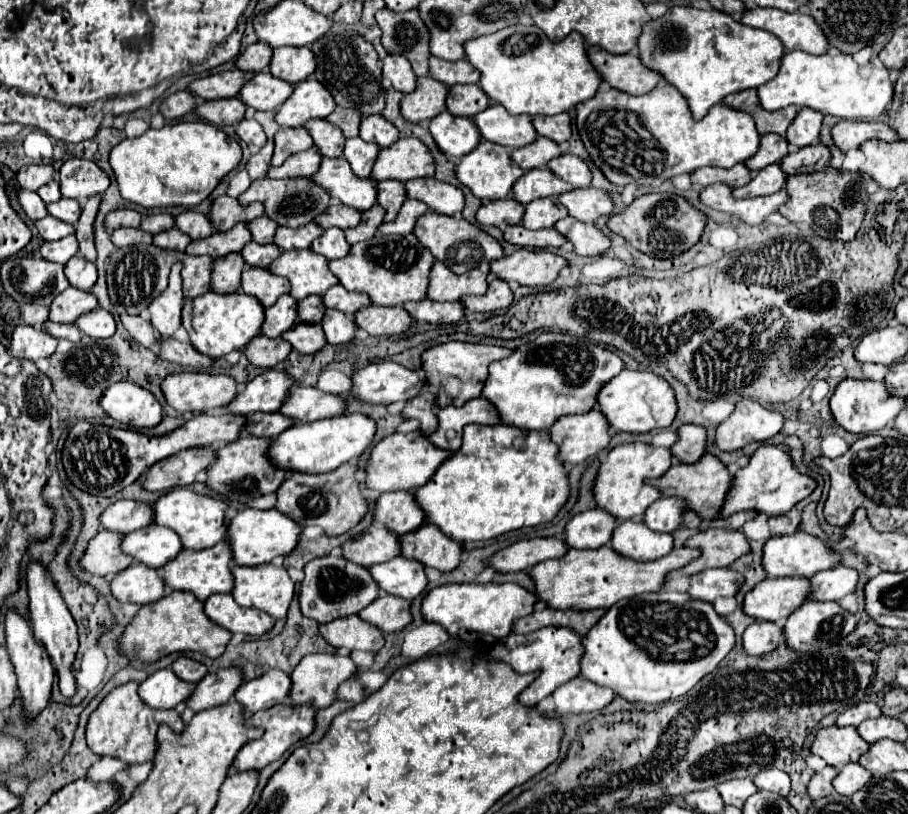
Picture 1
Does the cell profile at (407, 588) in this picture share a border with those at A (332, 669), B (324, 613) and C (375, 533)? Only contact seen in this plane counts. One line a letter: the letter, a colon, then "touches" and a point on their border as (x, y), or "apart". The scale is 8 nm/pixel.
A: apart
B: touches (375, 580)
C: touches (385, 561)

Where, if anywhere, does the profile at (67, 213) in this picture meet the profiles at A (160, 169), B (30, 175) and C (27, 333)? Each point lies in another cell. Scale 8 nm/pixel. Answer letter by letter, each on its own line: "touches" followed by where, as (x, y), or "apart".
A: apart
B: apart
C: apart

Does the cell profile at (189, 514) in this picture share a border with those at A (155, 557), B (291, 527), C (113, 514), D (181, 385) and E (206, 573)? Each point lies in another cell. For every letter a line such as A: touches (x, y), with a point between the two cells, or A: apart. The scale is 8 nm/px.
A: touches (173, 530)
B: touches (227, 529)
C: touches (154, 513)
D: apart
E: touches (205, 548)

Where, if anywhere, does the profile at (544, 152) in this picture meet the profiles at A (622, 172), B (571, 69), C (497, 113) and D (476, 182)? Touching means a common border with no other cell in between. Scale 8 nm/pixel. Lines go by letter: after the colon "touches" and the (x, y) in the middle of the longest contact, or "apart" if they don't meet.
A: apart
B: apart
C: touches (525, 145)
D: touches (514, 162)

